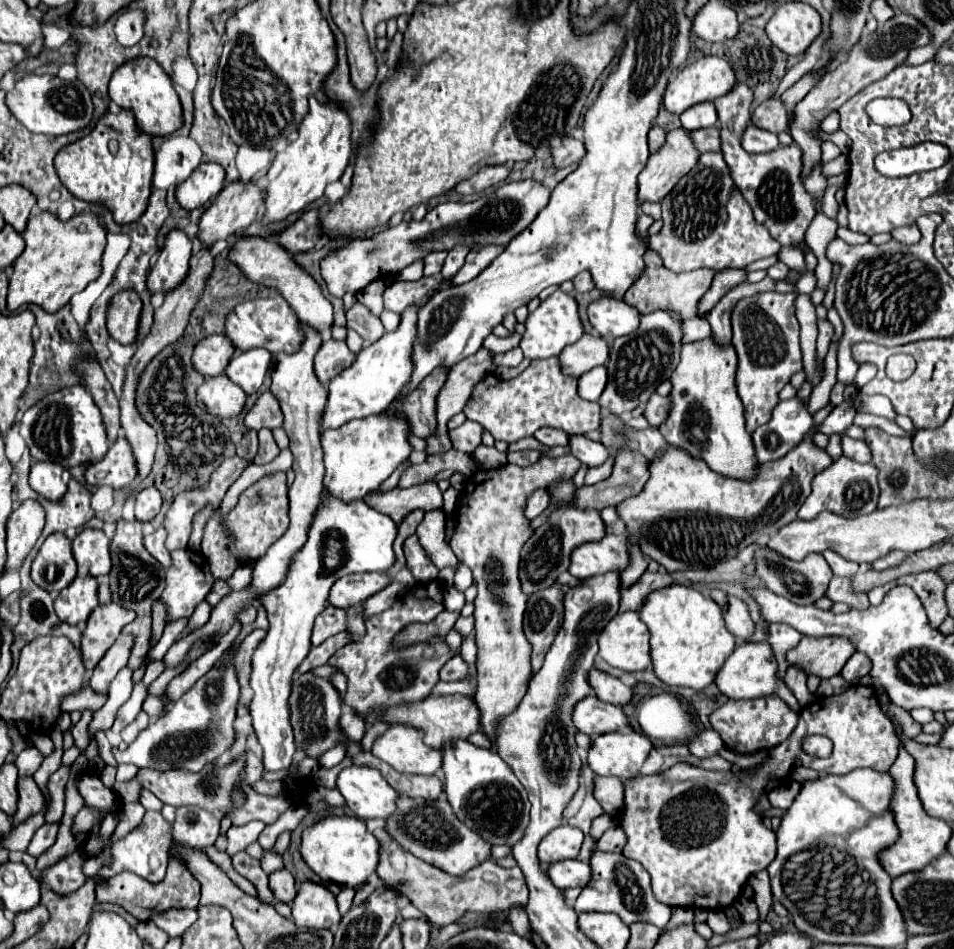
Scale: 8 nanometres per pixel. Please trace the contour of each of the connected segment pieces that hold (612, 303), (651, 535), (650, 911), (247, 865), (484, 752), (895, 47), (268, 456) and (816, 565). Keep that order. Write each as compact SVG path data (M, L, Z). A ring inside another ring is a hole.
M608 295L590 303L588 317L592 327L608 341L630 335L640 323L640 313L636 307L628 307L624 299L612 299Z
M808 435L804 443L796 445L782 459L756 465L754 479L728 479L724 475L716 475L716 471L704 465L702 459L688 455L688 451L684 451L682 447L668 445L664 451L660 451L660 455L656 455L656 459L650 461L650 479L644 489L638 495L628 497L620 505L616 505L616 513L624 521L626 531L640 547L640 551L664 565L670 573L688 569L708 569L730 557L736 557L738 551L756 543L760 537L772 537L780 527L794 521L798 509L810 495L812 477L826 469L830 463L830 455L824 449L818 449L812 441L812 435Z
M602 853L592 855L592 883L582 889L576 899L576 913L584 911L602 911L616 913L626 925L636 921L648 921L656 927L664 927L670 921L670 907L656 901L650 891L650 875L640 863L624 857L622 853Z
M240 851L232 857L232 865L234 869L244 876L248 881L252 881L258 889L258 897L264 901L264 903L270 903L274 897L272 897L272 891L268 887L268 875L262 871L260 867L260 861L250 857L246 851Z
M452 741L444 745L444 791L456 813L456 817L472 831L476 831L484 841L492 845L514 847L528 827L530 803L528 793L516 781L512 769L500 759L494 749L480 749L470 741Z
M898 13L890 21L880 25L874 33L862 35L860 43L856 43L856 47L852 47L848 57L838 67L826 71L826 75L806 95L806 99L796 105L794 121L792 121L792 127L790 127L790 135L794 139L794 143L800 149L804 149L804 155L802 155L802 181L812 173L814 167L822 165L822 143L824 141L818 137L820 123L832 111L838 111L844 105L844 101L852 99L852 95L860 93L870 83L884 79L884 75L888 75L894 67L902 65L906 61L906 57L908 57L912 47L926 45L928 41L930 41L930 33L928 33L928 29L922 23L918 23L910 15Z
M268 429L258 431L258 439L260 439L260 451L258 451L254 463L266 465L266 463L270 463L274 457L278 457L280 447L276 445L276 441L274 441L274 437L272 437L272 431L268 431Z
M766 545L756 549L754 561L756 561L756 575L764 581L764 585L776 595L782 595L798 605L812 605L816 599L820 599L832 579L832 571L820 553L810 553L802 561L792 561L792 559L784 559L782 555L776 555Z

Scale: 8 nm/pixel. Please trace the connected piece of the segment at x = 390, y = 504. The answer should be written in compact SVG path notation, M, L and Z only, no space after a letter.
M434 481L422 483L422 485L414 485L408 489L400 489L394 487L388 493L380 493L380 495L366 495L364 501L374 507L376 511L390 515L398 525L402 521L404 515L408 515L414 509L436 509L442 507L442 493L438 489L438 485Z

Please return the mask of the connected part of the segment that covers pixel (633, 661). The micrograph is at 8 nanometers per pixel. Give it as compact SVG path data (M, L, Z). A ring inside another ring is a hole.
M636 611L618 613L600 633L600 657L622 671L644 671L652 665L650 631Z

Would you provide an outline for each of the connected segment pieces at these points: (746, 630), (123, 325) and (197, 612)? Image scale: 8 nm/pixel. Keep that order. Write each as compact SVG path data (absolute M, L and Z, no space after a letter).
M728 597L728 611L724 613L726 619L726 629L736 635L736 639L740 641L748 641L754 635L754 627L756 623L752 621L748 607L744 601L736 599L736 597Z
M122 291L114 297L108 313L108 331L122 345L134 345L138 339L142 301L136 291Z
M205 600L198 604L190 617L190 623L188 623L188 627L184 629L184 633L182 633L180 637L184 637L184 635L188 633L188 629L192 629L192 627L200 627L200 625L205 625L210 618L211 611L212 606L208 605Z

